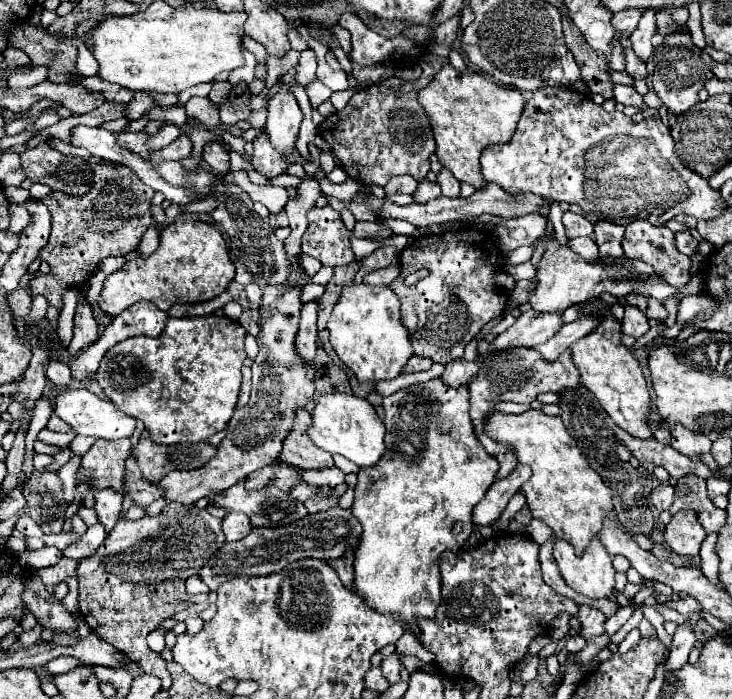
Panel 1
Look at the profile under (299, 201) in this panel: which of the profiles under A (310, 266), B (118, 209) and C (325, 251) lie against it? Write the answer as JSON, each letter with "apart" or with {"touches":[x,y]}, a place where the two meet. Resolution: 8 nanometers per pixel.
{"A":{"touches":[298,261]},"B":"apart","C":{"touches":[302,235]}}

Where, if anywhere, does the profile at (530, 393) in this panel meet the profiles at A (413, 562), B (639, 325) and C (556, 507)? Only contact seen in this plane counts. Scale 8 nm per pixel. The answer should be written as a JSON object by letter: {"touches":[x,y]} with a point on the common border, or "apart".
{"A":{"touches":[478,438]},"B":"apart","C":{"touches":[496,441]}}

